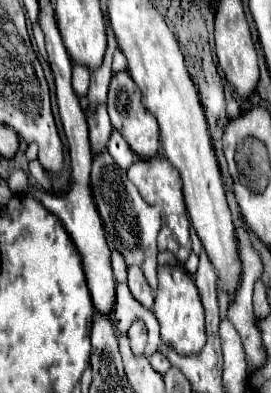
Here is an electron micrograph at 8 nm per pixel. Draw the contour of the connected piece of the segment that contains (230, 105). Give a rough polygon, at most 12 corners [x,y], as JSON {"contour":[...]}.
{"contour":[[230,86],[226,88],[226,114],[236,118],[240,106]]}

